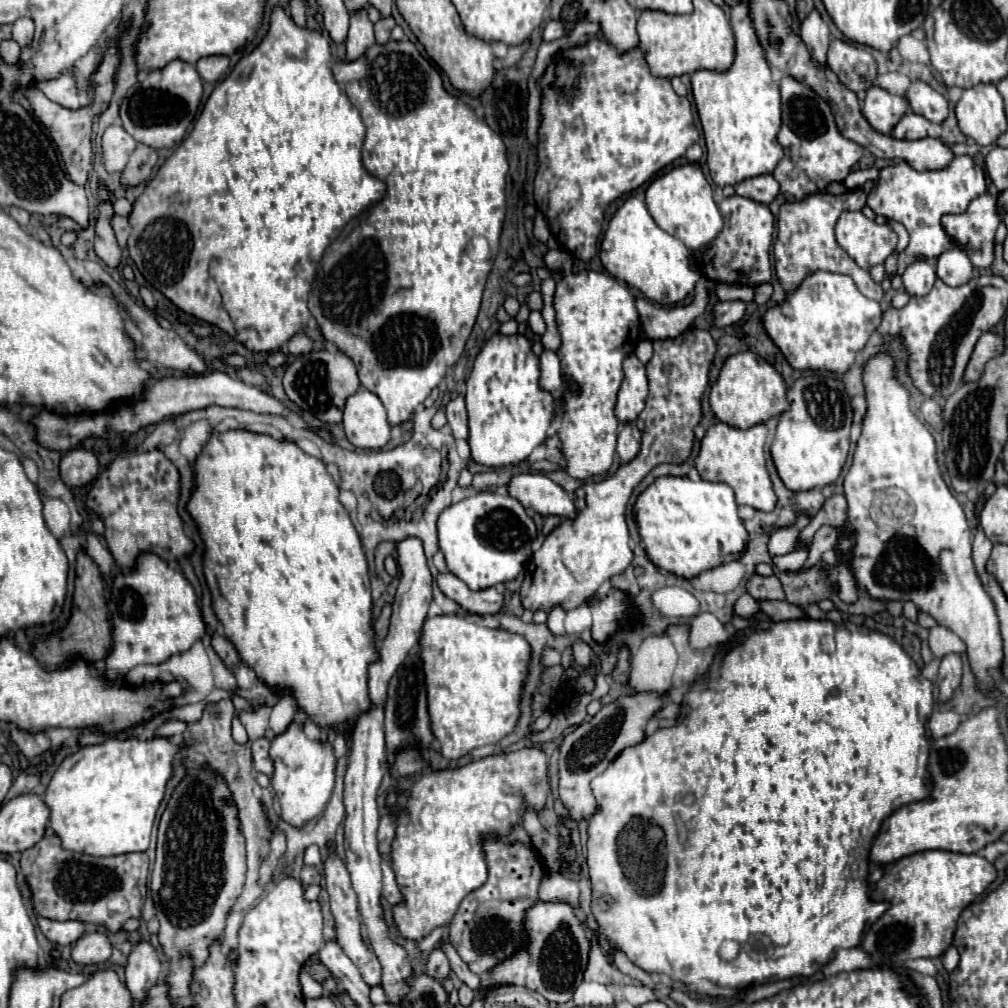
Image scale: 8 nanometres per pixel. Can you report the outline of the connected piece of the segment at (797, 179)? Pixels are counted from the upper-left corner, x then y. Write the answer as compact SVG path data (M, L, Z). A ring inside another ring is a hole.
M784 76L780 80L780 92L782 128L778 132L778 142L784 148L784 158L772 176L780 182L780 192L784 198L792 202L808 194L822 192L830 182L842 182L862 158L862 148L840 134L828 102L820 98L810 86L798 82L792 76Z

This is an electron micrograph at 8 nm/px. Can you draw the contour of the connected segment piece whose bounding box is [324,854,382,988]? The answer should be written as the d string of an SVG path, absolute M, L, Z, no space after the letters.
M330 854L328 860L324 862L324 872L326 872L326 890L330 894L330 910L334 916L334 930L336 930L336 942L338 946L344 950L344 954L356 964L356 968L360 970L364 982L372 988L380 984L380 962L378 958L372 954L370 946L364 942L362 932L360 932L360 914L358 914L358 900L356 900L356 892L350 884L350 874L346 870L346 866L342 864L342 860L336 854Z

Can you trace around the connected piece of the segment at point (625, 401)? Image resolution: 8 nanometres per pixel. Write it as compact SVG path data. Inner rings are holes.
M630 354L624 360L624 380L618 390L616 402L618 422L634 422L638 414L644 410L646 396L648 396L646 366L634 354Z

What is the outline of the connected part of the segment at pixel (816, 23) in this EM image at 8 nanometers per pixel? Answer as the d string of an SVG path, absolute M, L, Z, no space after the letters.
M812 10L808 14L808 18L802 22L800 38L806 44L812 58L820 66L826 66L826 52L828 52L828 44L830 44L830 32L828 32L828 26L824 24L824 20L820 18L818 10Z

